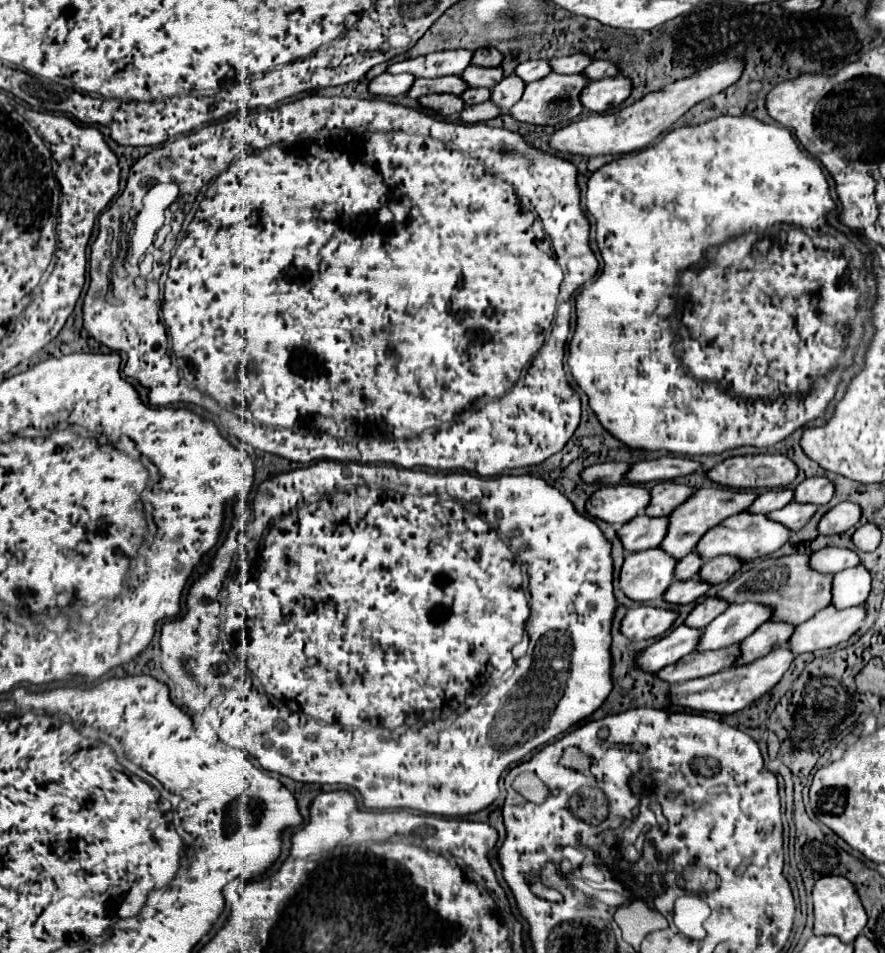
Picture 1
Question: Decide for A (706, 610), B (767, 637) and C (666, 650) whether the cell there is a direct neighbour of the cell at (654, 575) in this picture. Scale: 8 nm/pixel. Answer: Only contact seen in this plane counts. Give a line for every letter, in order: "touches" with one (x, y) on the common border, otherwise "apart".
A: apart
B: apart
C: apart

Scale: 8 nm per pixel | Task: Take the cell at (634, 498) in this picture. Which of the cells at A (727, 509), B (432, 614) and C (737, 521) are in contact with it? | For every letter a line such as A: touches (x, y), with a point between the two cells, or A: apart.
A: apart
B: touches (590, 516)
C: apart

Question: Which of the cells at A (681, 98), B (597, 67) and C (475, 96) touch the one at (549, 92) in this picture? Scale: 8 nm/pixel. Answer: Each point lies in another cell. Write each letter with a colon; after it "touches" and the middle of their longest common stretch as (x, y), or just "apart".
A: touches (567, 124)
B: touches (584, 77)
C: apart

